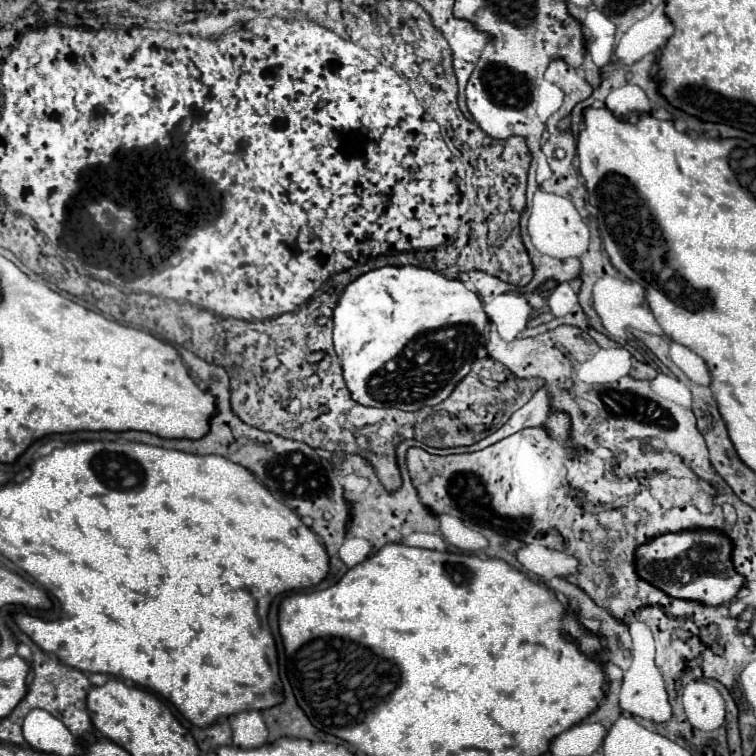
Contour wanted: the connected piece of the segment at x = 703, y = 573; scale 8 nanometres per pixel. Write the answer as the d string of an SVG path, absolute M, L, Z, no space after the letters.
M686 529L680 533L664 533L634 549L636 575L656 585L672 599L700 601L702 605L728 605L744 587L746 577L734 569L734 543L718 529Z

